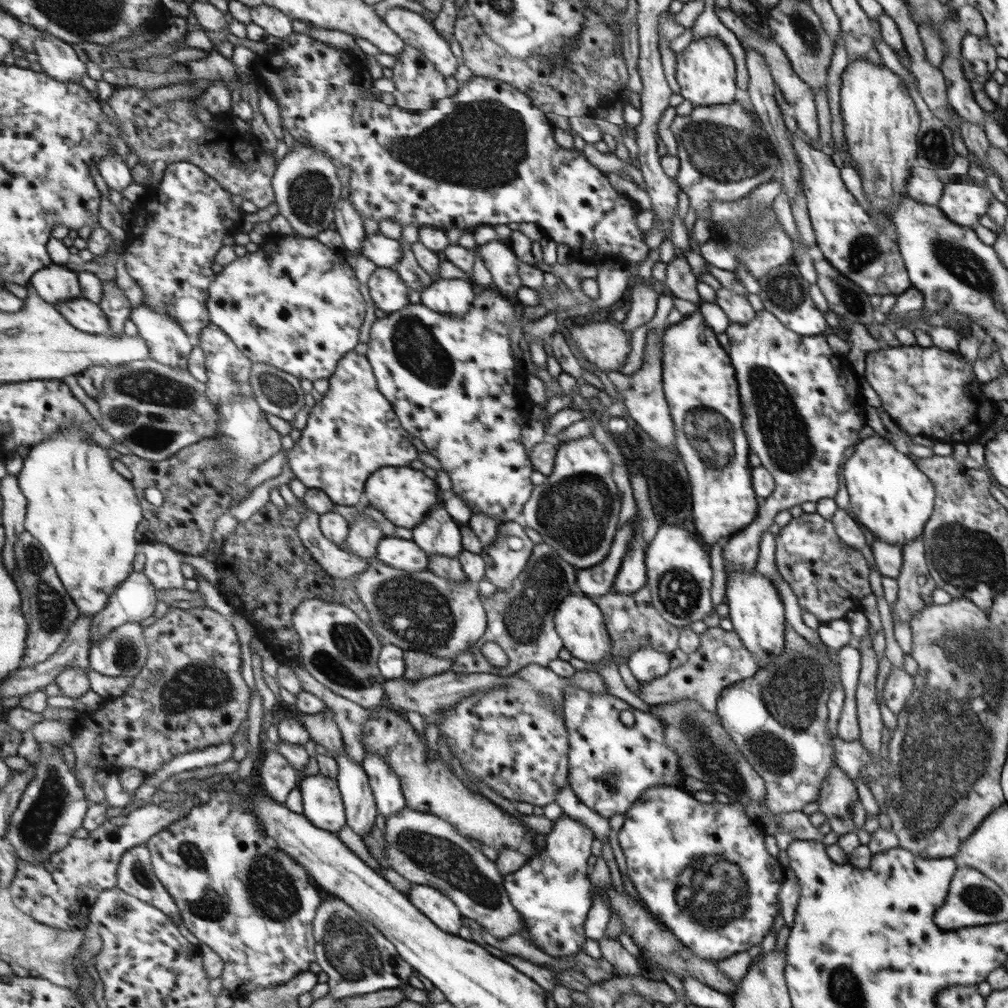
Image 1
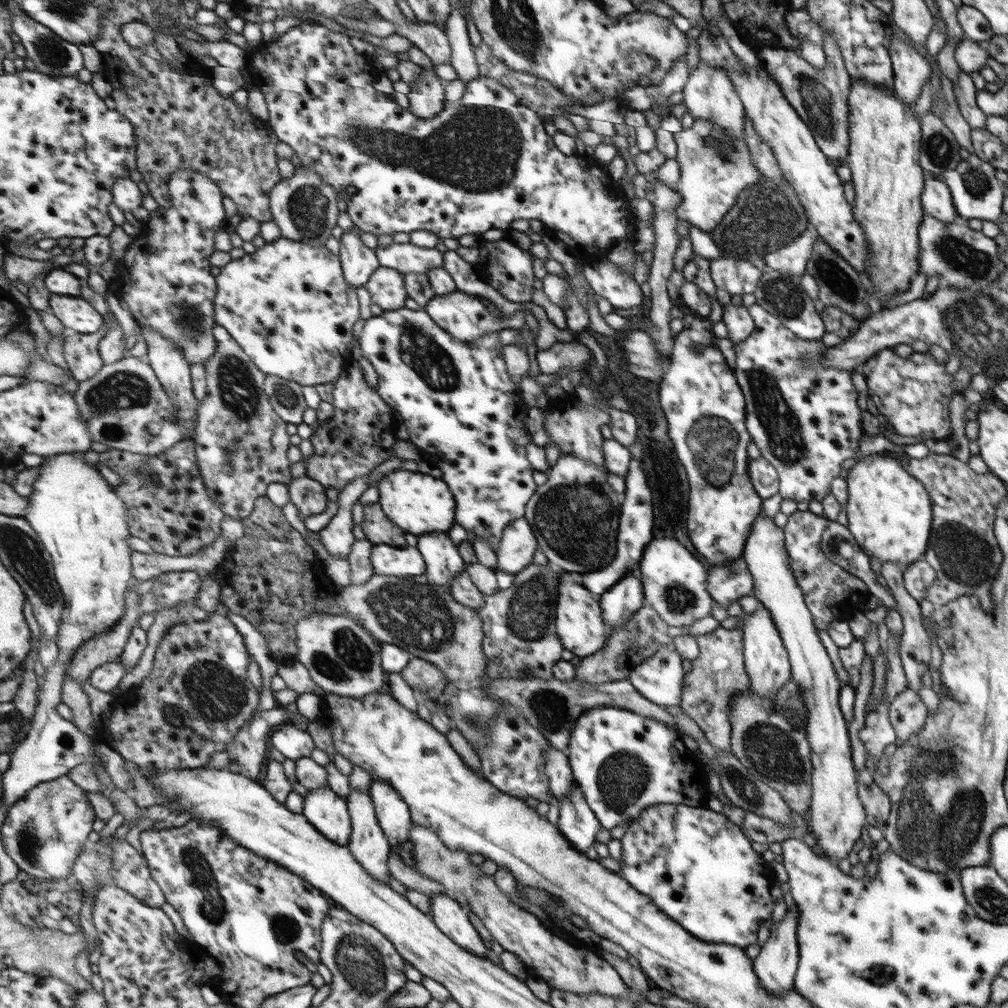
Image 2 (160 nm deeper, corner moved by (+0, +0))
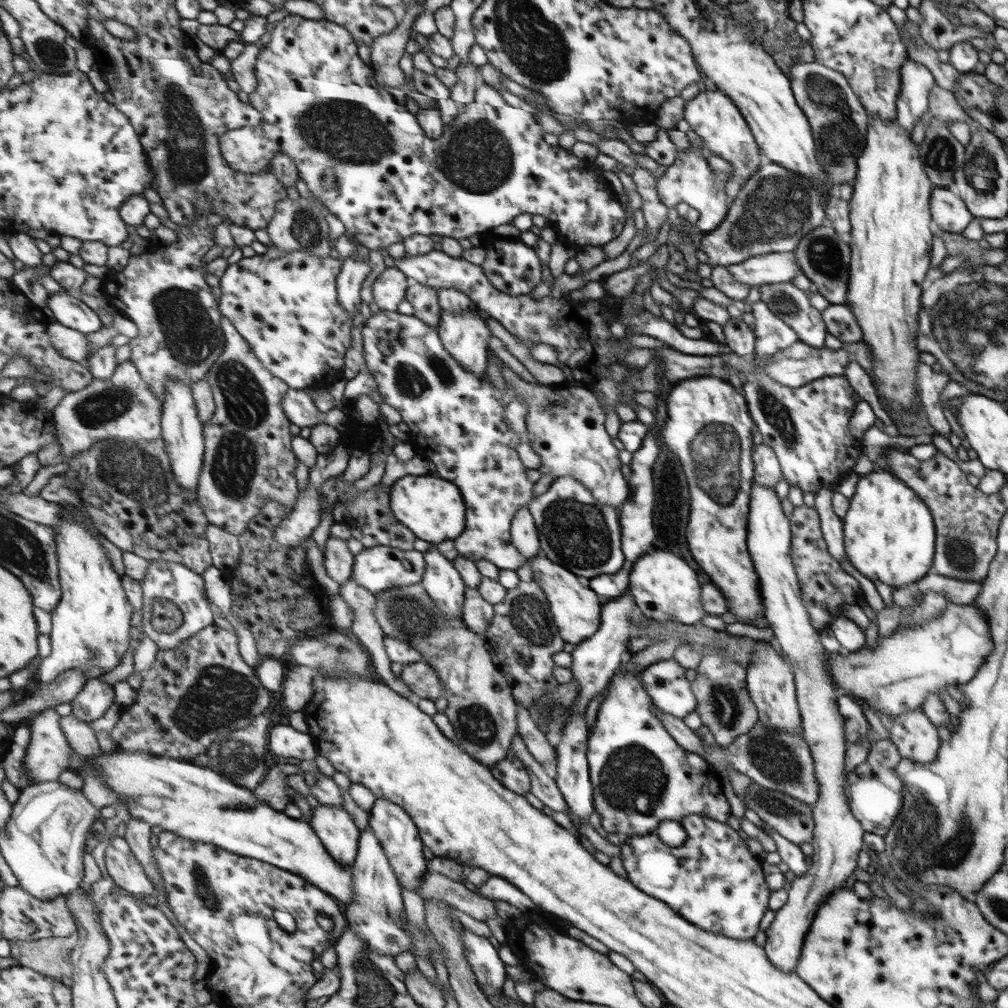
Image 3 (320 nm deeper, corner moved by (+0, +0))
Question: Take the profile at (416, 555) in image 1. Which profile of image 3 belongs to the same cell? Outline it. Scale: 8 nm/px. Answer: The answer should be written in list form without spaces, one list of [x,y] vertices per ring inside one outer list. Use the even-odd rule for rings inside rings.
[[[379,545],[362,550],[355,556],[352,578],[374,595],[377,595],[390,588],[422,582],[426,567],[425,553],[415,549],[401,550],[400,548]]]

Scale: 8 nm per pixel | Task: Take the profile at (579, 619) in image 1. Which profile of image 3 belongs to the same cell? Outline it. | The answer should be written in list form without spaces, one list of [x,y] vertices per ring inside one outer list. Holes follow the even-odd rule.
[[[541,553],[528,561],[531,569],[531,580],[538,584],[538,587],[542,589],[543,594],[546,596],[548,607],[562,639],[574,645],[589,639],[601,624],[599,622],[601,618],[599,618],[597,596],[586,586],[581,586],[575,574],[571,574],[565,568],[553,564]]]

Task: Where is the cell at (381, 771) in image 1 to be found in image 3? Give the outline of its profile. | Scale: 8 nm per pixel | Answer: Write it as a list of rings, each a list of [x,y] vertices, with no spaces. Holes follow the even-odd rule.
[[[377,798],[375,806],[370,810],[370,828],[382,841],[382,847],[385,849],[386,855],[389,857],[391,866],[399,877],[400,883],[405,890],[417,892],[421,886],[423,876],[427,874],[427,860],[423,854],[423,848],[426,845],[423,842],[422,836],[419,832],[419,827],[411,818],[404,808],[398,804],[385,800],[384,798]]]

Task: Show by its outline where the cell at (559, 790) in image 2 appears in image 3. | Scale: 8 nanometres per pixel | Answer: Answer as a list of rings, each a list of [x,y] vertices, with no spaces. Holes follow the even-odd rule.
[[[519,706],[518,733],[523,737],[525,746],[534,760],[544,766],[551,758],[555,758],[554,747],[548,743],[546,736],[537,728],[533,719],[530,719],[525,707]]]

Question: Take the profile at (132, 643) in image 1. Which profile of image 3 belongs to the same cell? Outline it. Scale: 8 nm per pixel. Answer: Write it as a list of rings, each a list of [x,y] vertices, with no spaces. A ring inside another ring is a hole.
[[[98,677],[89,679],[83,690],[69,703],[71,715],[90,725],[105,717],[115,703],[115,686]]]

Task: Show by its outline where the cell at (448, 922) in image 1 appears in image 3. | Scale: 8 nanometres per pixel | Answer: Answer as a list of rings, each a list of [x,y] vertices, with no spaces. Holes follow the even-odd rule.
[[[463,929],[461,938],[465,942],[465,954],[470,960],[469,964],[480,988],[494,1005],[498,1004],[496,996],[503,992],[503,984],[507,980],[507,966],[499,958],[497,944],[466,929]]]

